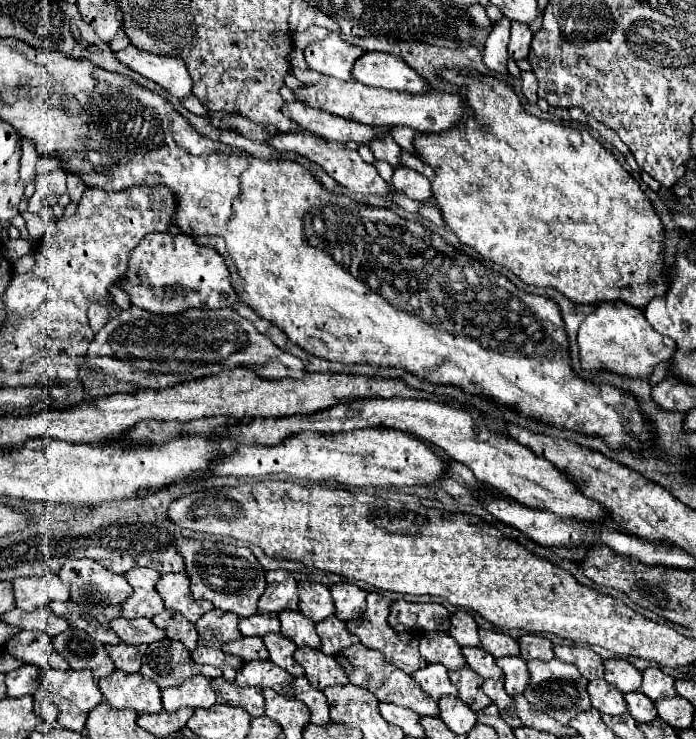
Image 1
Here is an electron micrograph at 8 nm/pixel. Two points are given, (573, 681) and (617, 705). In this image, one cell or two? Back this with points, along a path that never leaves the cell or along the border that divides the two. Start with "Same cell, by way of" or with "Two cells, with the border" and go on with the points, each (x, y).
Two cells, with the border (589, 682), (587, 690), (588, 695), (590, 696), (591, 708)

